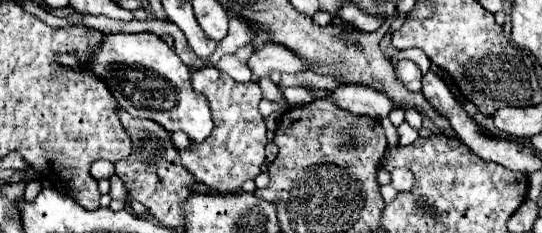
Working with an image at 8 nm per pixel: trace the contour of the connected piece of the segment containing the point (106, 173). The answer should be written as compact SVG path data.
M94 161L90 173L94 179L108 179L110 175L114 175L114 165L110 161Z

